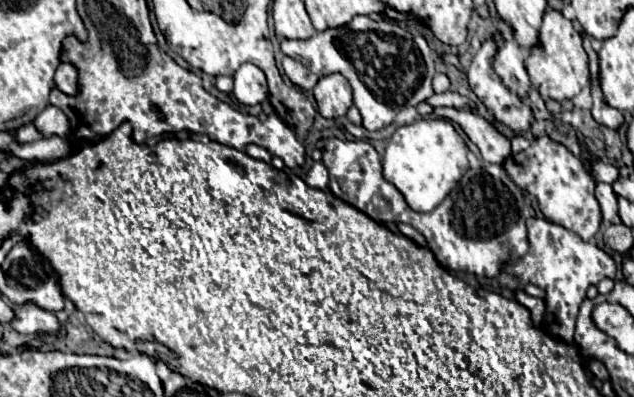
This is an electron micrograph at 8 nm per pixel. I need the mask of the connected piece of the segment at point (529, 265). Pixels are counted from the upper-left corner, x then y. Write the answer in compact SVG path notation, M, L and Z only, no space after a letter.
M529 218L527 232L531 248L523 258L511 262L509 268L515 272L519 282L531 282L545 290L545 316L541 330L561 342L571 344L579 304L587 296L587 288L591 284L599 284L603 278L615 278L615 262L597 244L585 242L577 234L563 230L563 226L547 222L545 218Z

